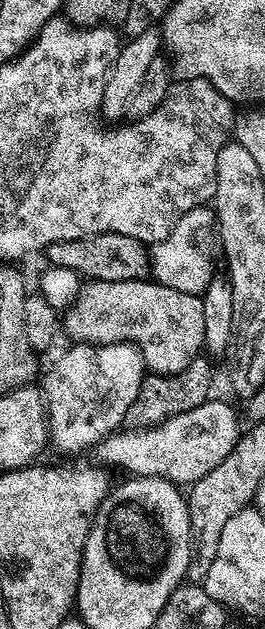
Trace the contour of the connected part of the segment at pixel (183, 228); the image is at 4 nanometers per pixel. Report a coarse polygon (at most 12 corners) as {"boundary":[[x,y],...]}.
{"boundary":[[193,209],[148,249],[153,280],[201,295],[213,277],[216,222]]}

